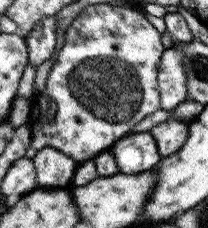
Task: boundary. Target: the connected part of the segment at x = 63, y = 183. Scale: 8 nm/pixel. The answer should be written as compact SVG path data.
M52 147L40 149L32 160L40 189L71 188L72 177L78 166L77 161Z

